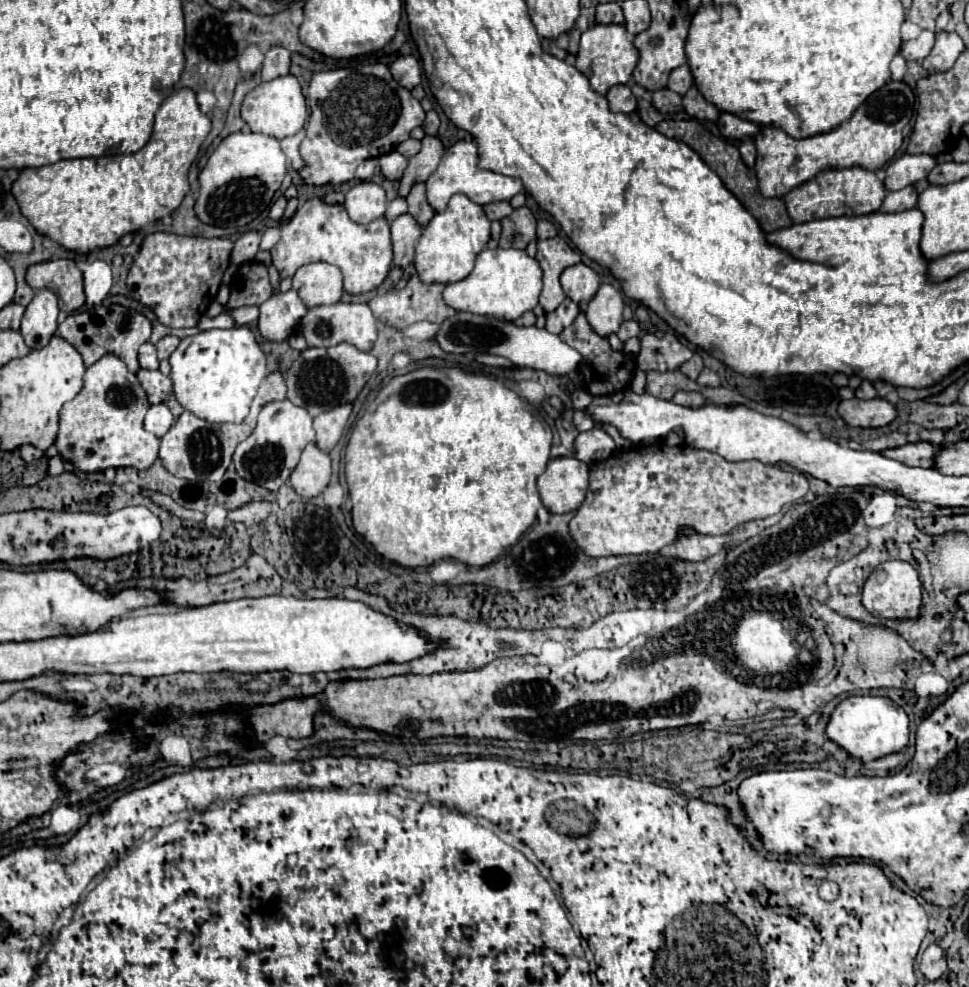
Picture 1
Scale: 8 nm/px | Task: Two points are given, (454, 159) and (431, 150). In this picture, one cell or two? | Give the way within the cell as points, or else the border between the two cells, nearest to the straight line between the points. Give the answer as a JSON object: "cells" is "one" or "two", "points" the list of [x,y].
{"cells":"two","points":[[426,183],[429,176],[439,166],[439,162],[441,162],[441,158],[445,155],[446,149]]}

